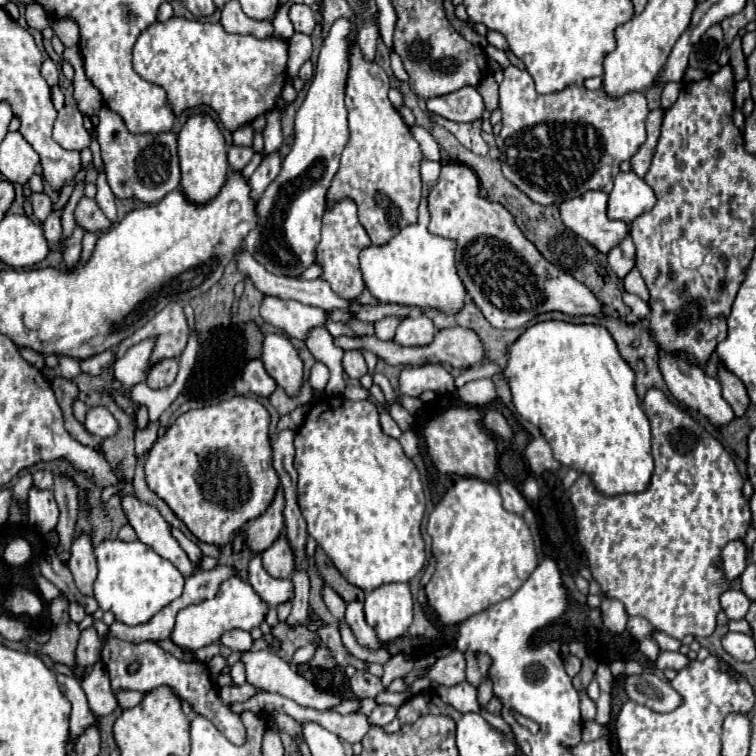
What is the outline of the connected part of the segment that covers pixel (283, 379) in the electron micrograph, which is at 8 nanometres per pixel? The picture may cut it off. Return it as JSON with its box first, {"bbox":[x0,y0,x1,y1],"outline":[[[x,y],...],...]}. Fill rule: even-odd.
{"bbox":[262,333,304,397],"outline":[[[268,333],[262,347],[262,363],[268,375],[280,385],[288,397],[298,397],[304,381],[304,363],[286,335]]]}

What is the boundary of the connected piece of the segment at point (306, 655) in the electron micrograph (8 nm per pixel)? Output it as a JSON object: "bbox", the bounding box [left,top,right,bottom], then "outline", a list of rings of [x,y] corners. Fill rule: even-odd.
{"bbox":[292,645,316,665],"outline":[[[306,645],[306,647],[300,647],[294,657],[292,657],[292,663],[300,665],[300,663],[308,663],[308,659],[312,659],[312,655],[316,653],[316,645]]]}

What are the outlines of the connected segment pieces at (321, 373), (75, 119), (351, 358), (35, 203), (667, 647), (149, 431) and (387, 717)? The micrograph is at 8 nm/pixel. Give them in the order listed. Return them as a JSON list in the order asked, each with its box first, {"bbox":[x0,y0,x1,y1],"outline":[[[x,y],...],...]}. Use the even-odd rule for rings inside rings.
[{"bbox":[310,363,330,393],"outline":[[[316,363],[312,367],[312,373],[310,373],[310,383],[312,383],[312,389],[318,391],[318,393],[324,393],[324,387],[328,383],[328,377],[330,377],[330,371],[324,363]]]},{"bbox":[54,107,90,151],"outline":[[[64,107],[54,125],[54,141],[64,149],[82,151],[90,147],[90,133],[84,129],[84,117],[76,107]]]},{"bbox":[342,351,366,379],"outline":[[[346,351],[342,365],[344,365],[344,371],[348,373],[348,377],[352,377],[352,379],[360,379],[362,375],[366,375],[366,363],[364,363],[364,357],[360,351]]]},{"bbox":[30,193,52,221],"outline":[[[30,193],[30,203],[32,203],[32,209],[34,209],[34,215],[40,221],[44,221],[52,211],[52,203],[50,203],[48,195],[44,195],[44,193]]]},{"bbox":[650,629,680,651],"outline":[[[658,629],[652,631],[650,639],[654,639],[660,645],[660,649],[664,649],[664,651],[678,651],[678,647],[680,647],[680,641],[678,639],[672,639],[670,635],[666,635],[666,633],[658,631]]]},{"bbox":[134,420,161,457],"outline":[[[157,420],[151,424],[149,423],[145,429],[136,429],[134,441],[136,441],[136,453],[138,453],[138,457],[154,445],[154,441],[158,439],[157,434],[160,426],[161,424],[159,420]]]},{"bbox":[370,705,398,725],"outline":[[[378,705],[372,713],[370,713],[370,723],[372,725],[386,725],[396,717],[398,709],[392,705]]]}]

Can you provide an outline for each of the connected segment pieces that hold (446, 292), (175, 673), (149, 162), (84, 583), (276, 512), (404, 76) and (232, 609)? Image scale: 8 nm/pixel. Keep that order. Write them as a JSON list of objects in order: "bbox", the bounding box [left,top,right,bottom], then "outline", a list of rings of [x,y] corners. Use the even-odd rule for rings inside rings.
[{"bbox":[360,159,466,313],"outline":[[[423,159],[420,165],[422,179],[422,199],[418,208],[418,221],[400,229],[388,243],[370,245],[360,251],[360,269],[366,289],[382,303],[400,303],[416,305],[422,309],[438,309],[444,313],[456,313],[466,303],[466,289],[456,275],[454,267],[454,249],[456,243],[428,231],[430,214],[427,196],[438,181],[440,162]]]},{"bbox":[102,637,246,745],"outline":[[[110,637],[110,639],[104,641],[102,663],[104,663],[104,667],[110,675],[112,689],[124,687],[124,689],[136,689],[136,691],[146,693],[146,691],[156,689],[160,685],[168,685],[178,693],[180,699],[188,701],[198,715],[204,715],[206,719],[210,719],[234,745],[244,743],[244,739],[246,739],[244,723],[242,723],[240,715],[234,713],[230,709],[230,705],[220,699],[220,693],[216,691],[216,685],[210,681],[210,671],[208,671],[206,663],[202,663],[202,661],[180,661],[172,653],[164,651],[160,645],[156,645],[152,641],[128,643],[128,641],[120,641],[116,637]],[[132,663],[140,665],[136,673],[128,671],[128,667]]]},{"bbox":[98,107,180,205],"outline":[[[102,107],[98,113],[98,143],[102,147],[108,185],[118,199],[136,199],[152,205],[180,187],[180,159],[174,131],[160,135],[132,135],[116,111]]]},{"bbox":[68,535,96,597],"outline":[[[86,535],[76,537],[72,543],[72,557],[68,563],[72,575],[74,575],[74,583],[78,587],[78,591],[86,597],[94,595],[94,581],[96,581],[96,557],[92,553],[92,545],[90,539]]]},{"bbox":[244,489,284,553],"outline":[[[278,489],[276,499],[266,509],[266,513],[262,513],[260,517],[252,519],[246,525],[246,531],[244,531],[244,549],[246,551],[262,553],[280,537],[280,531],[284,527],[282,507],[284,507],[284,495],[282,495],[282,489]]]},{"bbox":[390,51,409,82],"outline":[[[394,51],[390,53],[390,61],[395,77],[401,81],[408,82],[409,76],[403,67],[400,57]]]},{"bbox":[172,577,270,651],"outline":[[[240,577],[226,579],[220,585],[220,591],[212,599],[204,599],[196,605],[188,605],[182,609],[176,617],[176,627],[172,631],[172,641],[178,647],[188,647],[192,651],[210,645],[212,641],[218,641],[224,631],[230,629],[244,629],[252,631],[254,627],[260,627],[260,623],[266,619],[270,605],[252,589],[252,585]]]}]

